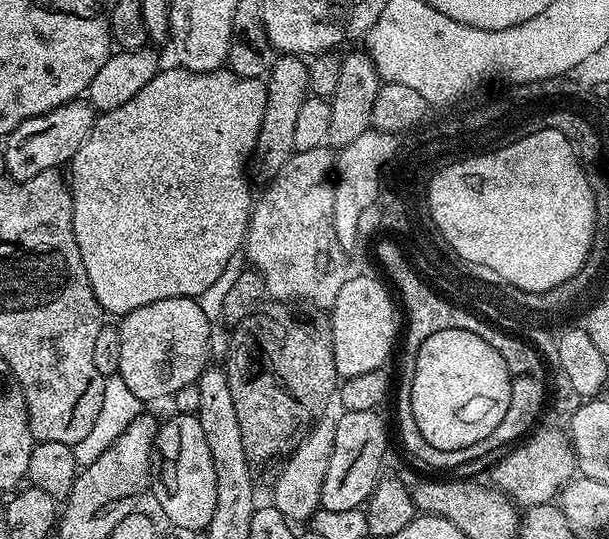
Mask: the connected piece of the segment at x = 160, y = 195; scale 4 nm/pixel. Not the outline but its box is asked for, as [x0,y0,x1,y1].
[69,68,267,316]

